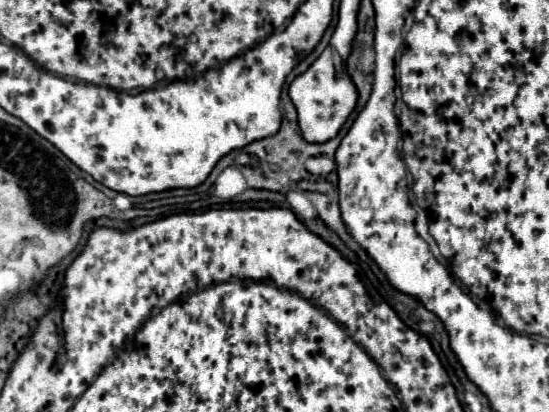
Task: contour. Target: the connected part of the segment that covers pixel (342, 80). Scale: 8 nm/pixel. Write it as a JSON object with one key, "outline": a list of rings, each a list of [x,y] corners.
{"outline":[[[317,59],[303,75],[295,77],[295,81],[289,85],[289,97],[299,115],[301,135],[309,143],[325,143],[333,139],[357,107],[359,93],[353,79],[349,75],[339,77],[337,73],[339,71],[333,59]]]}

